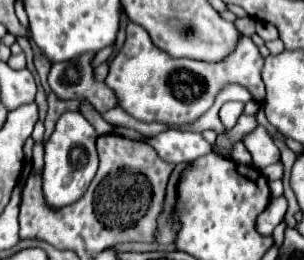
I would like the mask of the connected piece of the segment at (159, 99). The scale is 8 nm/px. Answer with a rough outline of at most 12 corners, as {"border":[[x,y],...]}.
{"border":[[138,24],[110,64],[118,108],[142,122],[196,122],[228,84],[264,103],[248,36],[222,62],[176,60]]}

